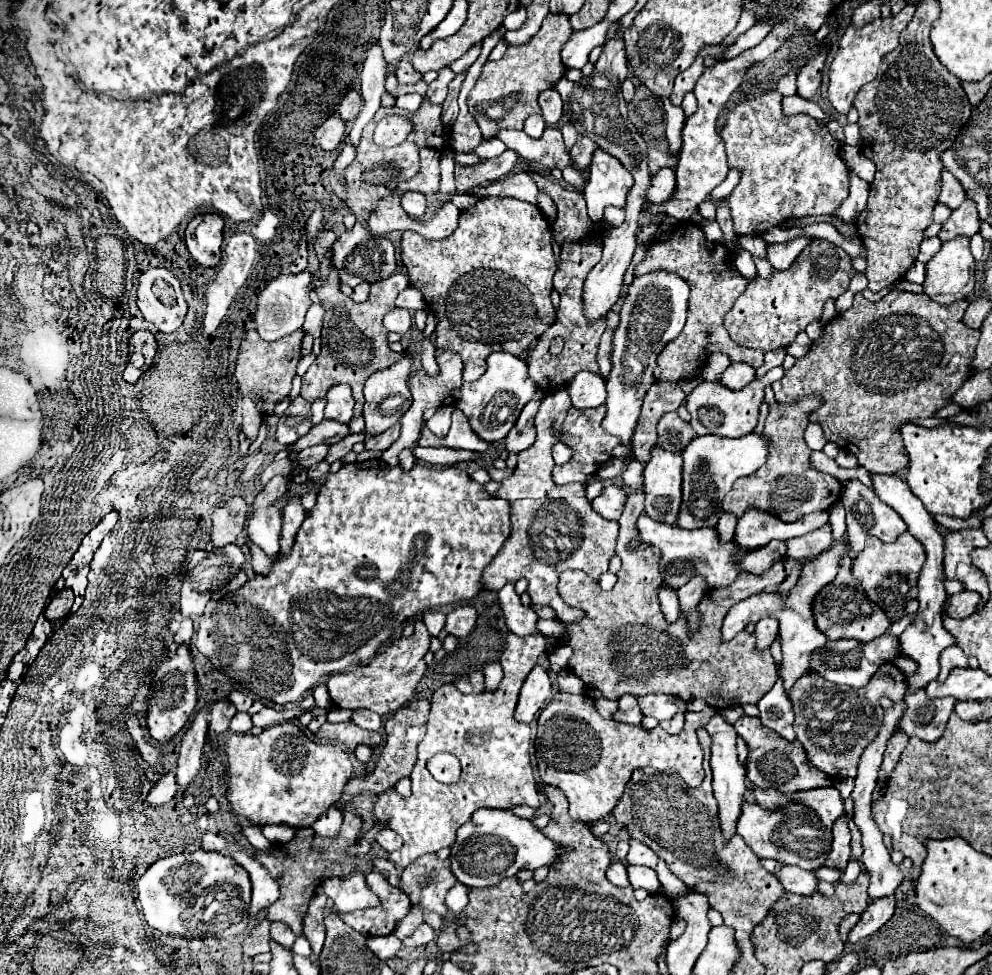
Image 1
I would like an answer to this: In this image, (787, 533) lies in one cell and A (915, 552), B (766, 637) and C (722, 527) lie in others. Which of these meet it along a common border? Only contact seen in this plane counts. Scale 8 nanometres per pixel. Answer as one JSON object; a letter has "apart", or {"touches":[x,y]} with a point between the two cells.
{"A":"apart","B":"apart","C":{"touches":[734,530]}}

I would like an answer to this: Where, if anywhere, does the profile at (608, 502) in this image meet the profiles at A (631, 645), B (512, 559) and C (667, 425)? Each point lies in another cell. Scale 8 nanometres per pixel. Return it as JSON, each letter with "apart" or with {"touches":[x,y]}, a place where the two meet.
{"A":{"touches":[624,502]},"B":{"touches":[600,514]},"C":"apart"}

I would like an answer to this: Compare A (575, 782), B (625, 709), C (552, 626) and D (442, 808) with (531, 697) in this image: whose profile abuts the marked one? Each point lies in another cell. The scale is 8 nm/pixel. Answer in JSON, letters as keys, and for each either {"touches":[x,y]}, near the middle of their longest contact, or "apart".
{"A":{"touches":[546,702]},"B":"apart","C":"apart","D":{"touches":[518,696]}}

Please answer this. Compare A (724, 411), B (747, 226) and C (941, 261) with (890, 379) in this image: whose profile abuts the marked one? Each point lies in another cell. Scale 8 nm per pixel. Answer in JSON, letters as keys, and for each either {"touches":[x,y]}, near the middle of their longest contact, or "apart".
{"A":{"touches":[779,379]},"B":"apart","C":{"touches":[938,302]}}

